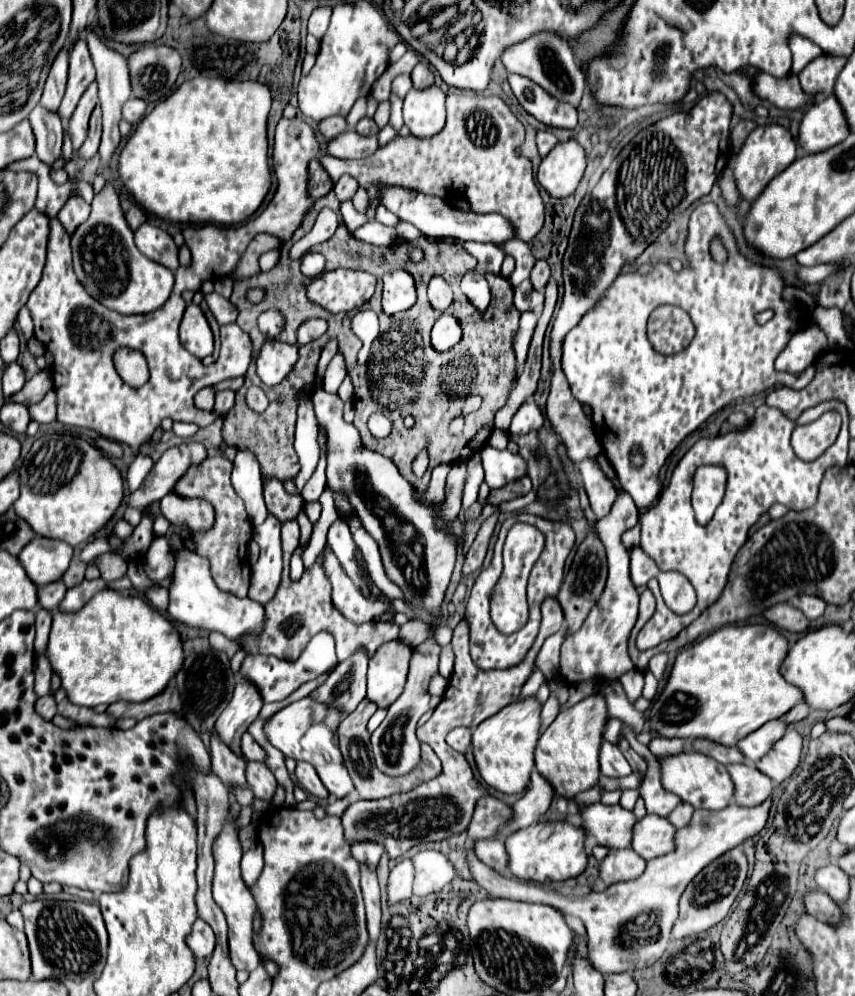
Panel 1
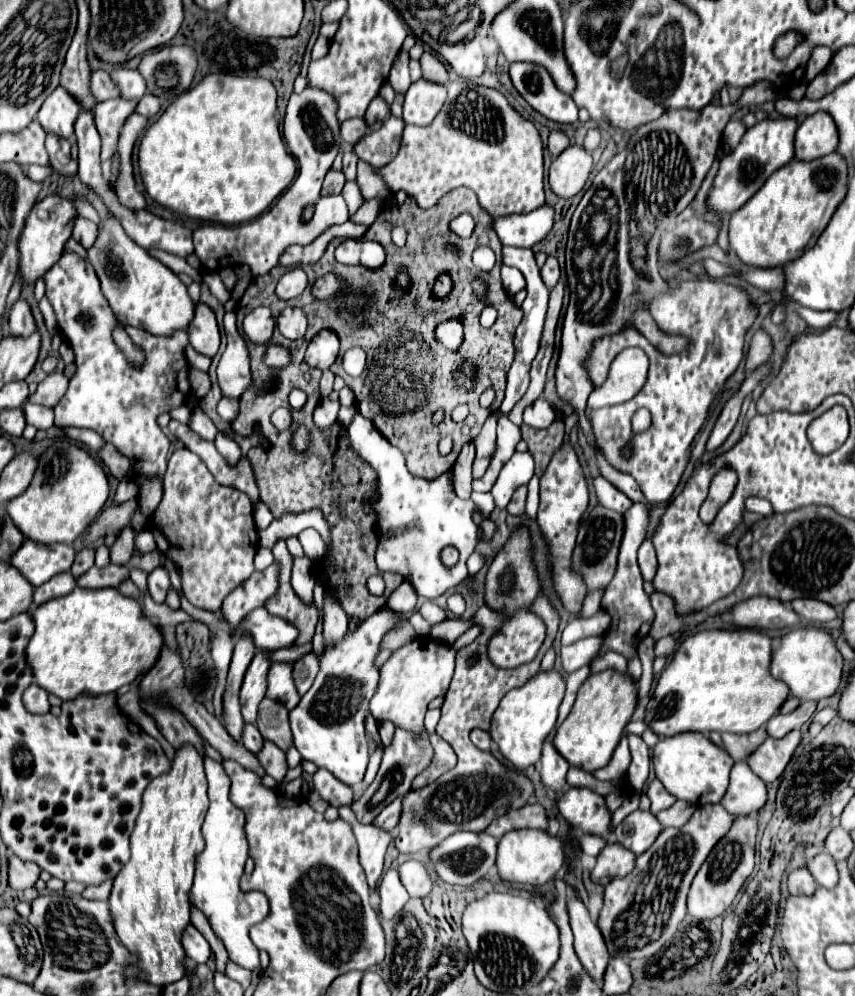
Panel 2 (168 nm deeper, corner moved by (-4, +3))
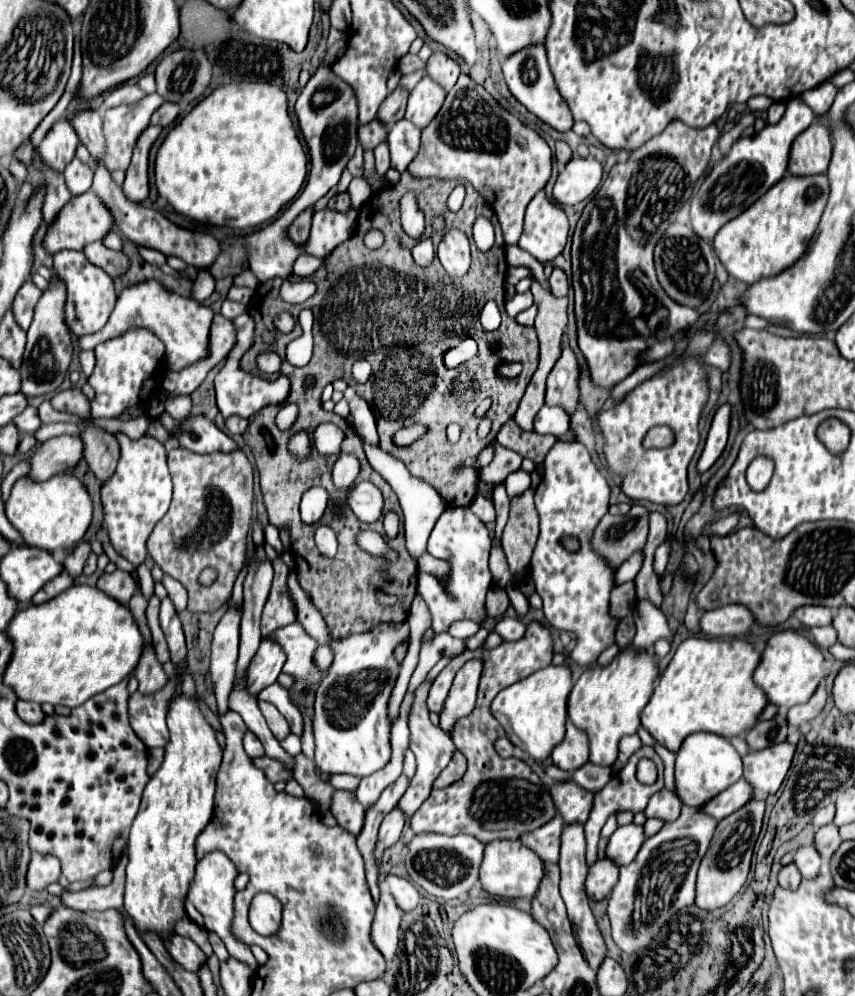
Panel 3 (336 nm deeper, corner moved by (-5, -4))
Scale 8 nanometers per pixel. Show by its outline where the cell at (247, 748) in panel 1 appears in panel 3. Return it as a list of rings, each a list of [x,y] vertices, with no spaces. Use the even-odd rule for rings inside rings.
[[[246,731],[244,735],[244,751],[248,753],[248,757],[262,757],[264,755],[264,749],[262,749],[262,743],[258,741],[258,737],[250,731]]]

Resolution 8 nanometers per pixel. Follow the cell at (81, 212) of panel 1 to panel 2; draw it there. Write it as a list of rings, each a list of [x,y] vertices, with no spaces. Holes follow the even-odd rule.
[[[77,218],[77,220],[75,220],[73,238],[75,238],[77,242],[81,242],[85,248],[91,248],[91,246],[93,246],[93,240],[97,240],[97,226],[95,226],[91,220]]]

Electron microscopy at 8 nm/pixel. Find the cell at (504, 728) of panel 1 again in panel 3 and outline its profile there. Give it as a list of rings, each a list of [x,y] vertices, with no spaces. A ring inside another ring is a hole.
[[[566,665],[544,667],[534,675],[506,687],[492,701],[492,715],[504,727],[510,743],[526,751],[534,761],[544,761],[550,757],[550,751],[562,741],[566,725],[566,703],[572,689],[572,671]]]

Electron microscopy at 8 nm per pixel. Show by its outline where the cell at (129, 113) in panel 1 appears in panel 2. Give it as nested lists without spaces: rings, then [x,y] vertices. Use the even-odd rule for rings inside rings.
[[[145,94],[145,96],[139,100],[139,104],[137,104],[137,112],[143,114],[145,118],[153,118],[159,110],[161,110],[161,102],[159,102],[157,96],[153,96],[153,94]]]

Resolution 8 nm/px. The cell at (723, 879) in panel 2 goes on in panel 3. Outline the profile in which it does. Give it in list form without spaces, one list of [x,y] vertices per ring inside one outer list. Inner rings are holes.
[[[754,799],[750,805],[742,807],[734,815],[722,819],[714,833],[714,839],[700,863],[698,883],[696,883],[696,907],[702,911],[714,911],[726,907],[732,897],[744,887],[750,871],[750,859],[754,851],[754,843],[758,839],[764,817],[764,801]]]

